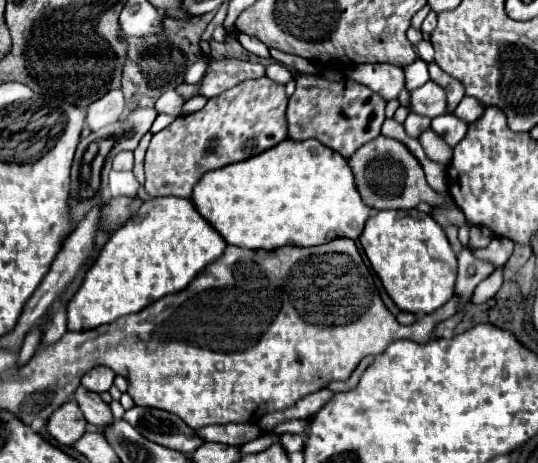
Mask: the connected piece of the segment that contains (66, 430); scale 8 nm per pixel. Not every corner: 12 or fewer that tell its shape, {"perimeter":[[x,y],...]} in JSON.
{"perimeter":[[75,400],[49,418],[49,434],[67,446],[87,432]]}

